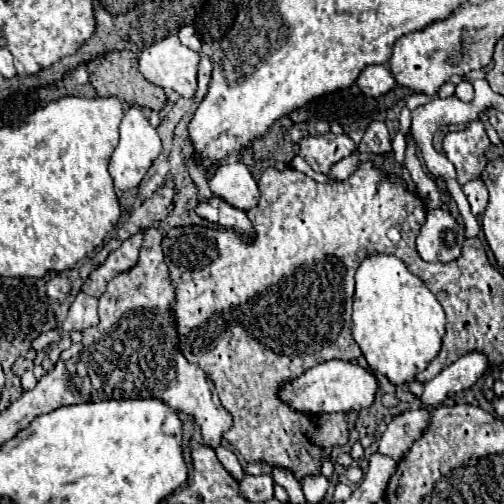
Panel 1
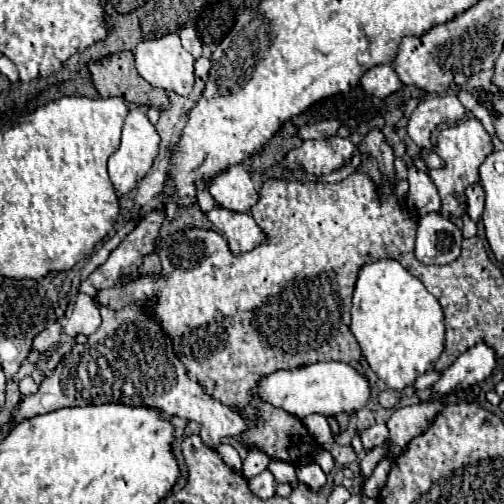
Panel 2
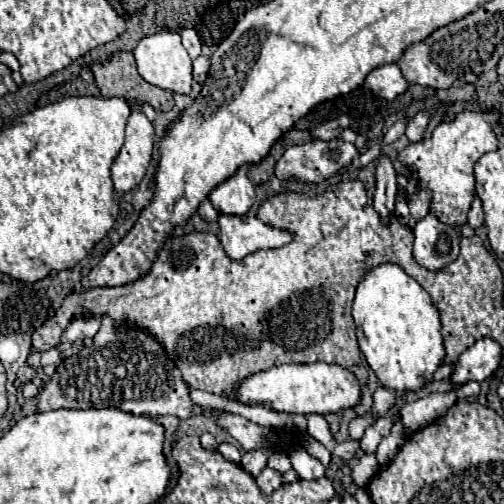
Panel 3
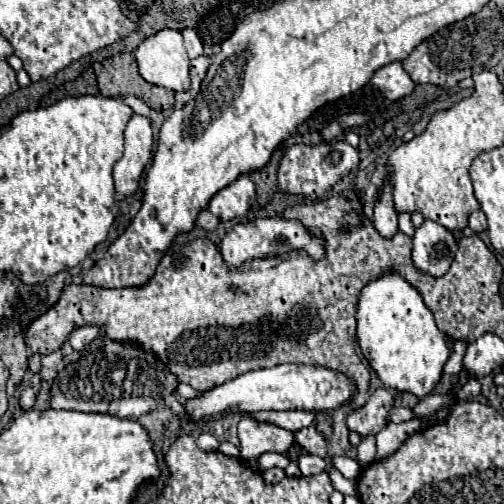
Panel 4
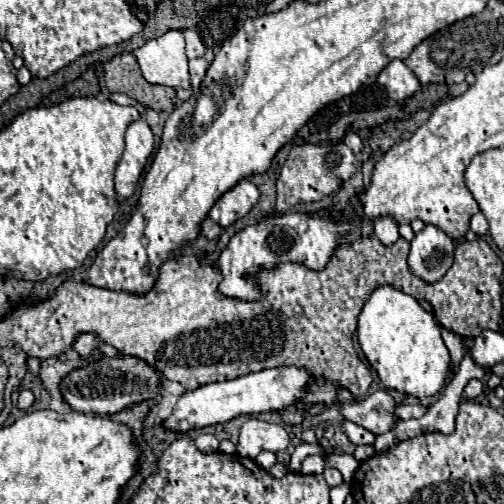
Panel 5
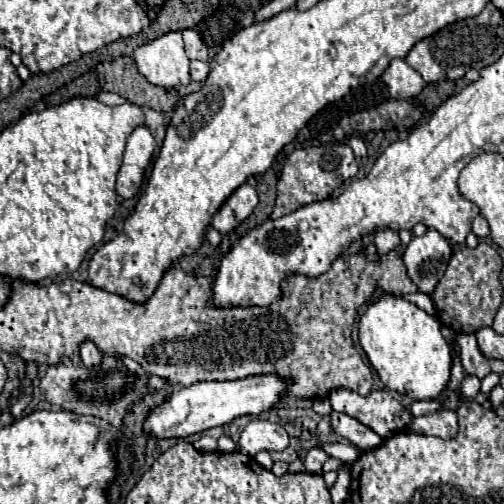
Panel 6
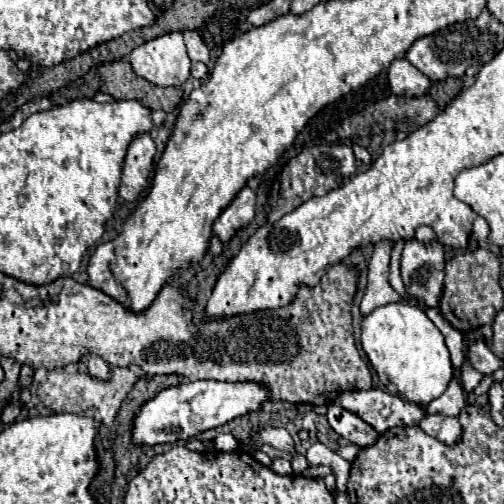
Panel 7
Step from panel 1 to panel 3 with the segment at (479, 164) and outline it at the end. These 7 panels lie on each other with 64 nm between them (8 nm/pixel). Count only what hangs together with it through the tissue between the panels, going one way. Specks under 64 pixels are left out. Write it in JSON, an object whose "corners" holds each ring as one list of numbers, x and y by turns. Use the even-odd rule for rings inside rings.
{"corners":[[462,112,452,122,442,122,430,140,410,144,400,152,400,160,406,162,426,188,432,190,432,214,438,216,444,224,464,224,474,198,474,164,482,154,496,150,496,136,492,132,498,114,486,112]]}

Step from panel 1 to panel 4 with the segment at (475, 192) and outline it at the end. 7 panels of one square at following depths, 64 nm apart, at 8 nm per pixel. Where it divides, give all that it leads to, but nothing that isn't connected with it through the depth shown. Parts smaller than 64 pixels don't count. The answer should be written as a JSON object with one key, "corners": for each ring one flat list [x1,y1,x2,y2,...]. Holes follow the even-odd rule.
{"corners":[[478,210,478,212,472,212,470,216,468,216,468,226,476,232,476,234,480,234,482,230,486,230,486,216]]}

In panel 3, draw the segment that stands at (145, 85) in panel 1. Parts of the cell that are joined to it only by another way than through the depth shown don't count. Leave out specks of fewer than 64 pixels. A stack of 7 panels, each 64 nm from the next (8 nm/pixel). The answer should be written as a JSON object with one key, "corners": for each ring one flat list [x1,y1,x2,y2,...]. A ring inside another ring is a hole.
{"corners":[[116,52,108,60,90,66,96,86,104,98,120,96,124,100,138,100,150,104,156,112,168,112,174,106,172,92,148,84,138,72,132,52]]}

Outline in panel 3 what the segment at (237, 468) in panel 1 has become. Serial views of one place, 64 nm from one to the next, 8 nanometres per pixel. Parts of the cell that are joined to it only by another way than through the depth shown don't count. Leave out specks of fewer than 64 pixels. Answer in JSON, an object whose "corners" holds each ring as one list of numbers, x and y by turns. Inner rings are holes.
{"corners":[[220,444,218,446,218,452,228,460,228,462,232,462,232,464,240,464,240,452,232,446,232,444]]}

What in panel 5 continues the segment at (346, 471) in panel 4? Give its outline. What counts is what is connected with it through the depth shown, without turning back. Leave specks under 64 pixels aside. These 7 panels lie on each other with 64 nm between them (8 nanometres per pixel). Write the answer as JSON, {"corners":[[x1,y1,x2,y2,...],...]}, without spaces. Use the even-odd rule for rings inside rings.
{"corners":[[330,454,328,460,326,460,326,464,332,466,332,468,338,468,342,472,342,476,344,476,344,482,348,482,348,484,352,482,354,472,358,468,356,458,350,456,350,454]]}

